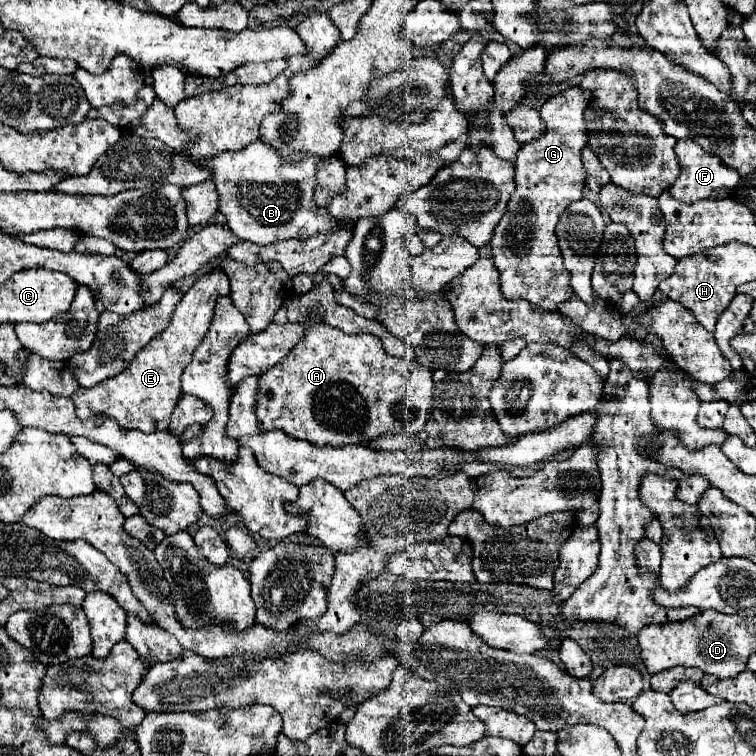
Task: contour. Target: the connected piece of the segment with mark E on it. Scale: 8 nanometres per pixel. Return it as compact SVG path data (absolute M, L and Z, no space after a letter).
M212 268L210 272L202 274L198 282L178 302L170 326L162 334L158 334L146 348L142 348L124 372L92 388L80 388L78 394L74 394L72 402L76 406L78 418L108 416L114 418L122 430L140 430L144 434L168 430L170 416L182 396L180 376L184 368L192 362L194 350L210 328L216 300L220 296L226 296L228 292L230 280L222 272L222 268Z

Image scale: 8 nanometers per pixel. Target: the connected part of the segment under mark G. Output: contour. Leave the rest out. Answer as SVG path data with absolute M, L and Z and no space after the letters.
M568 88L558 96L550 96L540 116L546 122L546 132L530 144L524 144L516 160L516 190L510 198L506 214L494 230L492 260L500 272L500 292L506 300L526 300L532 306L554 312L558 304L568 300L574 292L568 284L570 274L562 264L562 254L556 242L556 222L564 208L582 198L586 170L580 160L580 150L586 146L588 130L584 110L590 94L584 90Z

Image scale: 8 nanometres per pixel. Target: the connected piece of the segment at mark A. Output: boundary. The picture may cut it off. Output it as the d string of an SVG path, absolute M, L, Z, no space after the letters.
M310 324L304 338L288 352L288 356L272 366L258 380L256 418L260 430L282 430L290 438L312 442L314 446L342 448L376 440L382 434L418 434L434 410L432 404L432 370L410 358L394 358L382 350L380 338L374 334L344 334L326 324Z

